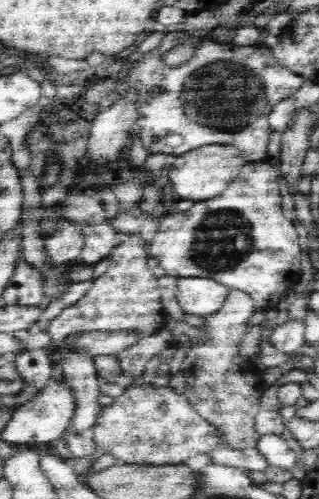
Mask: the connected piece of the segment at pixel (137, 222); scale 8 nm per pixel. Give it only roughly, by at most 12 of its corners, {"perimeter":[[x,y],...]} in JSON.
{"perimeter":[[139,209],[105,219],[117,233],[151,241],[157,221]]}

